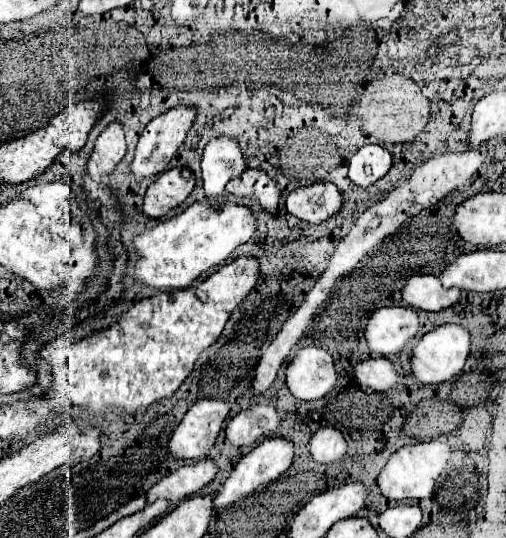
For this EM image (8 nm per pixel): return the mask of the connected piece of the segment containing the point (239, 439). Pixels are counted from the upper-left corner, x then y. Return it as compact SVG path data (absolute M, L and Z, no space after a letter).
M255 404L249 406L247 410L241 410L229 420L225 436L233 446L243 448L273 436L277 428L279 428L277 410L269 404Z

